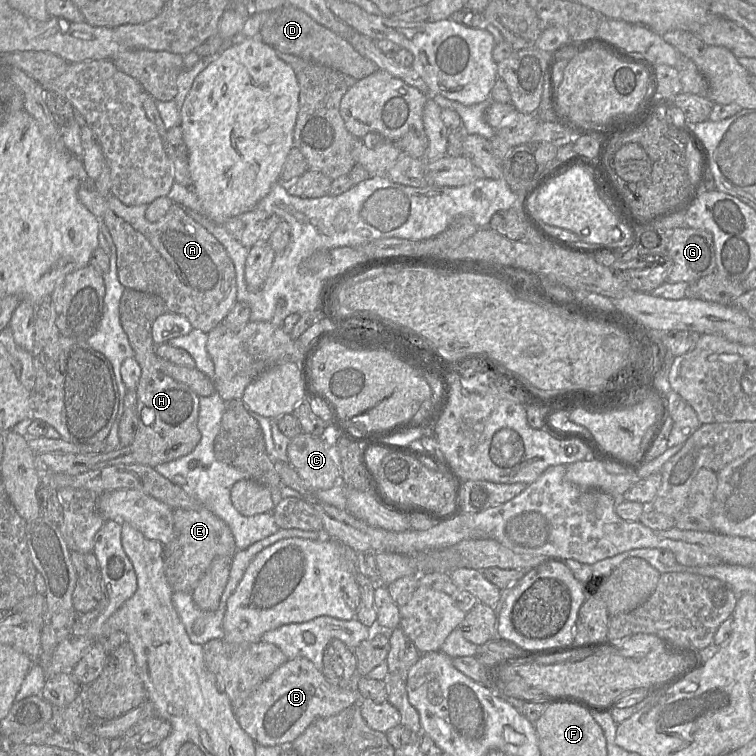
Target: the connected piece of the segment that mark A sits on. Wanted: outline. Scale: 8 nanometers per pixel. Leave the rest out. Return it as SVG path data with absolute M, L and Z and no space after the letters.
M113 195L106 199L106 210L102 220L116 246L119 282L126 289L159 296L165 302L168 313L184 316L193 329L208 334L226 318L237 302L234 264L223 245L194 221L182 206L173 203L166 215L156 222L146 219L147 207L147 204L125 205Z

